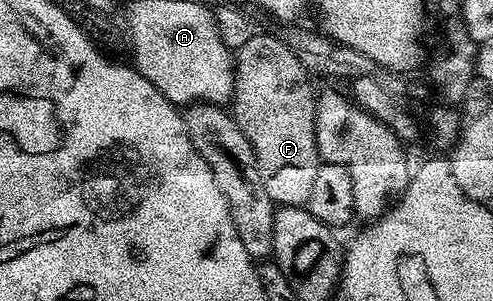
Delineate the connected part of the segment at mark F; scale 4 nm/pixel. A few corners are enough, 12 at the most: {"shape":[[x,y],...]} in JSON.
{"shape":[[282,37],[237,50],[229,103],[279,206],[321,165],[312,79]]}

